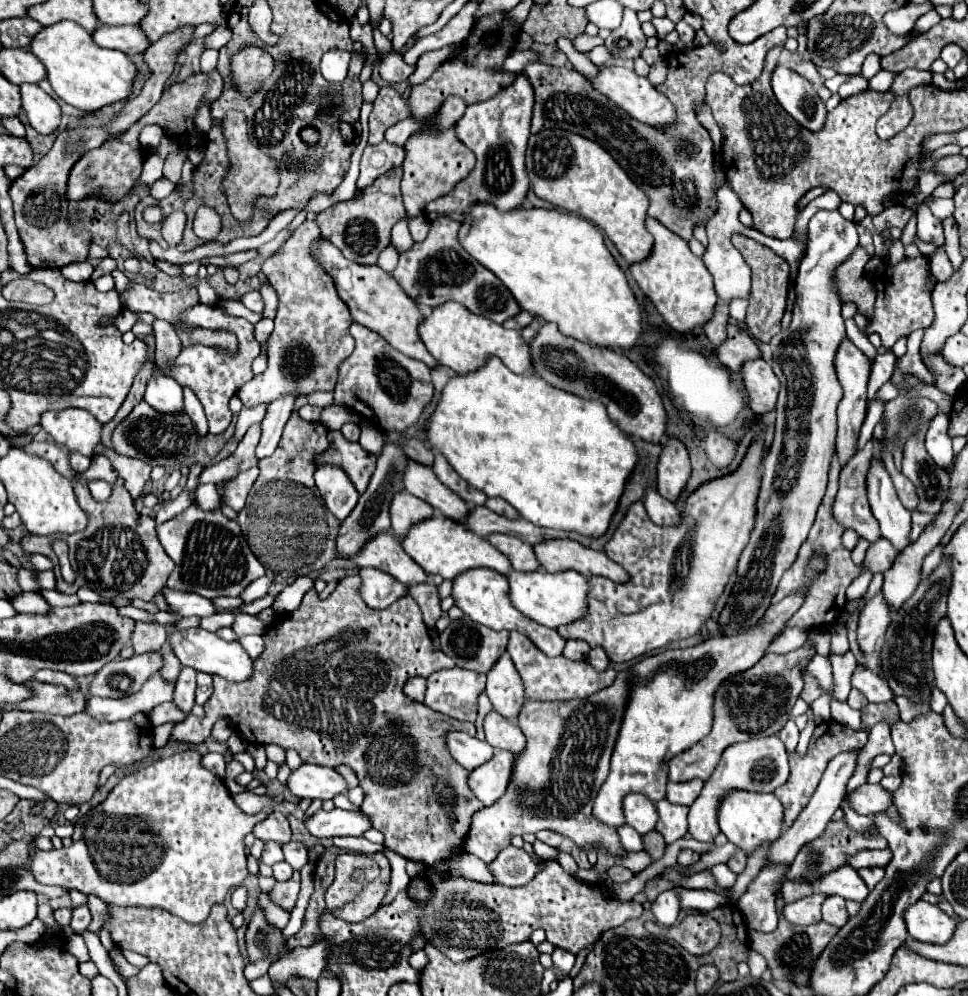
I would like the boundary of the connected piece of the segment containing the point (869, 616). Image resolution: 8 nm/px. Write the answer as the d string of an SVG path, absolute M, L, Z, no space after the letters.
M883 592L869 598L859 616L859 646L865 654L873 652L891 622L891 606L885 602Z

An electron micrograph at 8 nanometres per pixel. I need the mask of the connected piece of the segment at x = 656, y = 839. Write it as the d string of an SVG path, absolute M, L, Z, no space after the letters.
M655 830L649 832L649 834L645 834L643 840L645 840L645 846L647 846L647 852L649 852L655 860L659 860L659 858L663 856L663 852L665 852L665 840L663 840Z

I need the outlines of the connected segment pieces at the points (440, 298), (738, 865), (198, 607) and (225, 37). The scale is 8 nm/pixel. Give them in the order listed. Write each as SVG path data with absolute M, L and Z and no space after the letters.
M447 216L435 218L431 222L429 236L423 242L415 242L407 252L399 254L399 264L391 272L391 276L417 304L437 308L453 300L463 304L473 314L481 314L497 324L503 324L521 308L517 308L517 302L513 302L509 290L505 290L505 286L501 286L501 282L497 282L497 278L489 274L489 270L485 270L477 260L469 258L457 238L459 226L461 222L455 222Z
M735 850L735 854L727 860L727 866L735 872L735 874L741 874L743 868L745 868L745 862L747 862L747 856L743 850Z
M165 590L165 600L169 600L169 606L173 608L173 612L177 612L179 616L213 616L217 612L217 608L213 606L211 600L193 594L193 592L179 592L179 590Z
M226 23L219 24L219 26L215 28L215 32L207 36L207 48L219 50L229 42L231 37L232 32L229 26Z

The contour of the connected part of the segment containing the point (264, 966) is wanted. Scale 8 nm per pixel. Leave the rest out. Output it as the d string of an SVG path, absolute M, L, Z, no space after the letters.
M269 958L269 960L257 960L257 962L251 962L251 964L247 964L247 968L245 968L245 976L249 978L249 980L253 980L253 978L259 978L259 976L263 976L263 974L267 974L267 970L269 970L269 966L275 962L277 958Z

